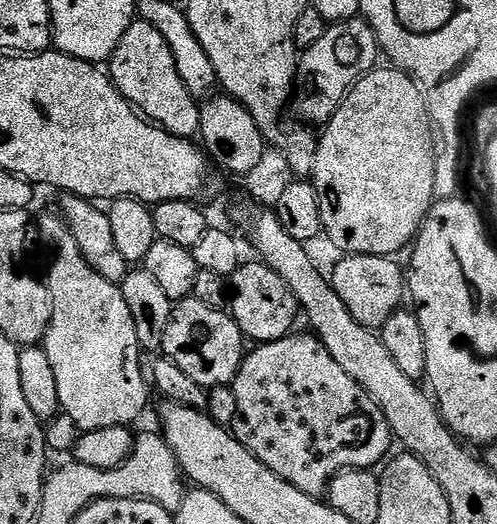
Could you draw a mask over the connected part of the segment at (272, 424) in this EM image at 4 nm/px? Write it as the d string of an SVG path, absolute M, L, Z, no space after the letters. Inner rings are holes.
M290 333L270 343L254 346L252 350L246 354L245 360L241 362L239 373L233 378L231 384L233 392L235 393L235 401L239 401L239 413L237 414L237 419L231 424L231 430L233 436L236 437L255 458L259 461L263 461L263 465L267 465L267 469L271 469L271 473L283 477L283 481L295 485L295 489L299 489L303 493L314 497L321 497L329 490L329 480L334 479L340 471L359 471L362 469L376 468L376 463L379 462L378 464L380 464L382 460L390 454L390 452L388 453L389 446L394 446L395 436L383 417L381 407L375 405L373 398L361 388L359 381L355 381L355 377L351 377L351 373L345 372L343 368L335 362L335 357L331 357L331 353L327 353L327 349L318 341L317 336L312 333L306 333L306 335L297 334L298 333Z

